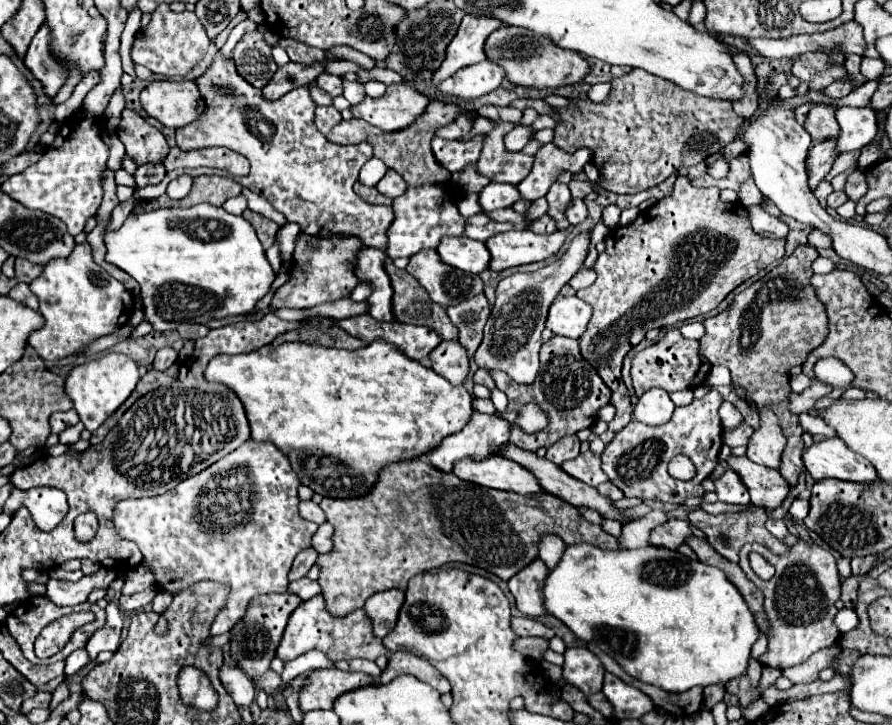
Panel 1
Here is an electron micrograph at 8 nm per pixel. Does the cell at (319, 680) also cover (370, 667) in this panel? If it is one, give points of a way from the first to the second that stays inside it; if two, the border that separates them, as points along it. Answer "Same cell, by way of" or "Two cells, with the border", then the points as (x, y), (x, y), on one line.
Two cells, with the border (334, 668), (341, 669), (342, 671), (367, 673), (368, 675), (373, 676), (373, 678), (378, 681)

